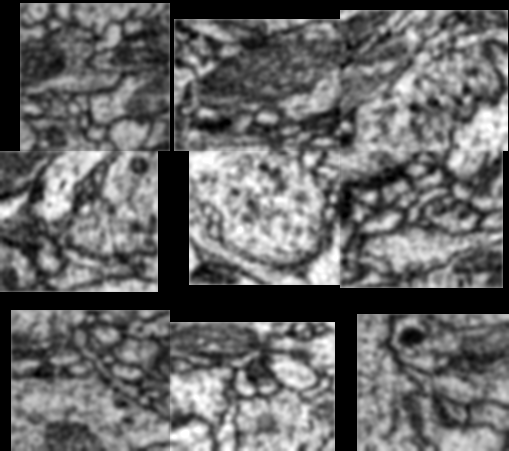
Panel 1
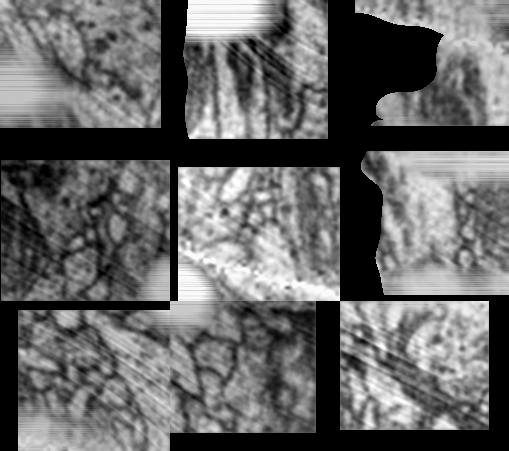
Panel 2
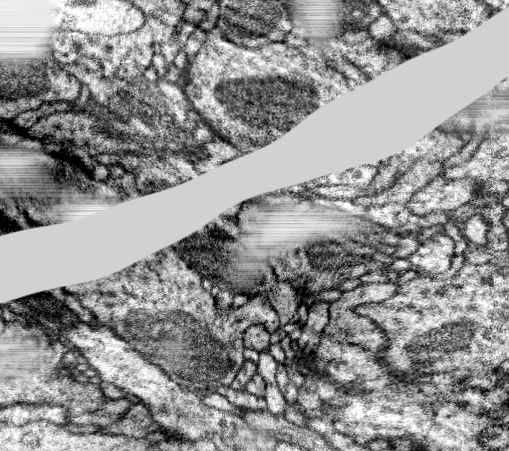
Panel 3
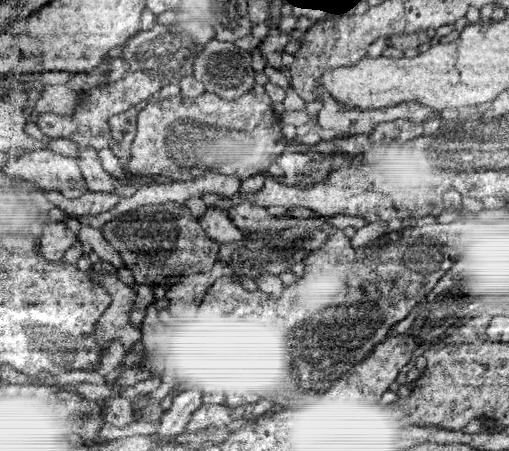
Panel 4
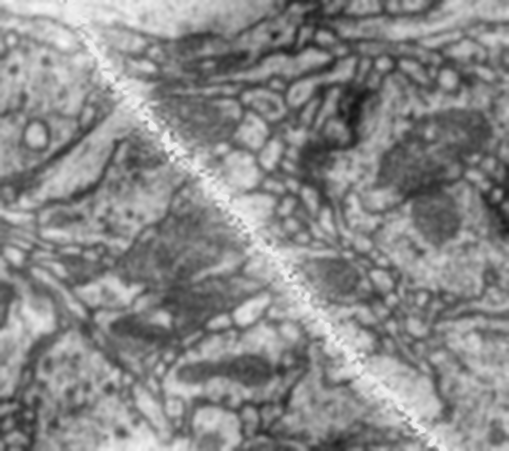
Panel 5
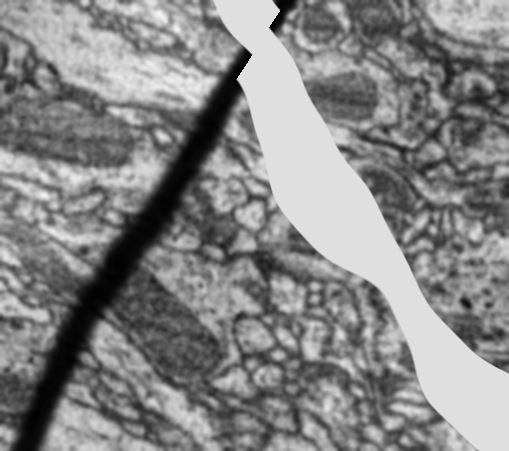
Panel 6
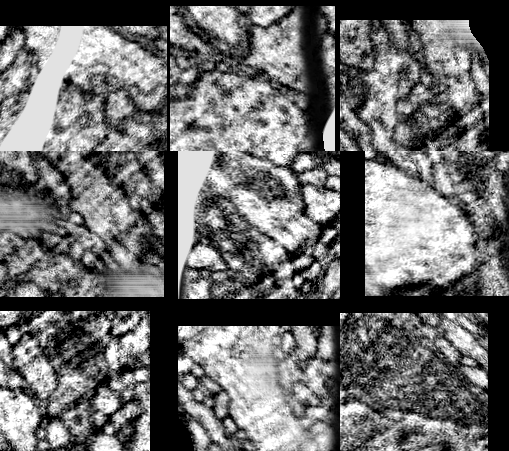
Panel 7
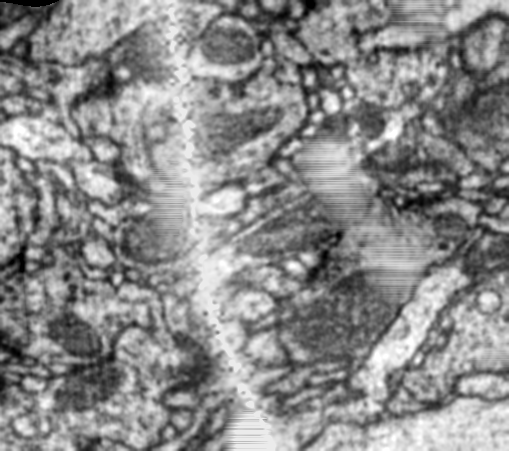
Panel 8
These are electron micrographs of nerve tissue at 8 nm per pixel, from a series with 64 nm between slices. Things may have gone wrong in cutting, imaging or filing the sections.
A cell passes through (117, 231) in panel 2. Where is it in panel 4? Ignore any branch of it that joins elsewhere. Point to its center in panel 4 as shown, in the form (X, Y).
(57, 238)

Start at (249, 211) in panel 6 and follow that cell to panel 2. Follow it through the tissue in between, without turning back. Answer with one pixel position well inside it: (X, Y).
(31, 358)

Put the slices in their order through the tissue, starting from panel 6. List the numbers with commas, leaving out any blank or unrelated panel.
6, 4, 3, 8, 5, 1, 7, 2

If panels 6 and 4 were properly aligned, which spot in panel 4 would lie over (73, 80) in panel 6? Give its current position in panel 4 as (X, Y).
(478, 97)

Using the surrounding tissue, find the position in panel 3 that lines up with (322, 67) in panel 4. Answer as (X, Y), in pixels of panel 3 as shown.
(151, 7)

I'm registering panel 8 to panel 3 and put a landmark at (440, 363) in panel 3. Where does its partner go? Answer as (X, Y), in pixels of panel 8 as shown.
(83, 360)

